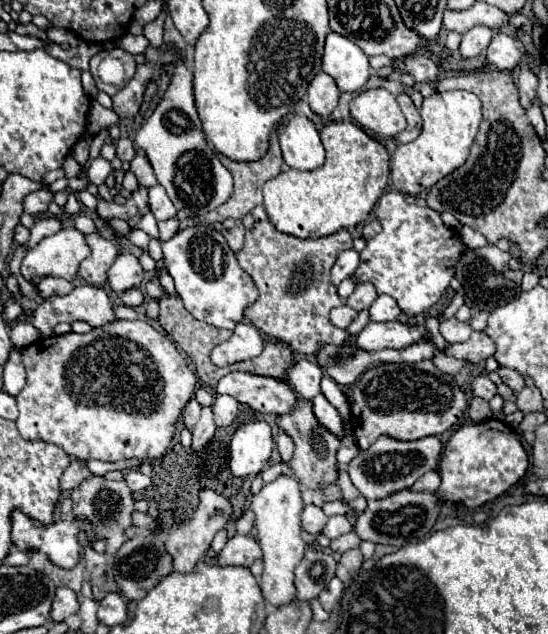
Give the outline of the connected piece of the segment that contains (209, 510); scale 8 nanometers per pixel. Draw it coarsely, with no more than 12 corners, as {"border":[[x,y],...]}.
{"border":[[210,488],[188,522],[164,542],[176,572],[188,574],[232,514]]}

